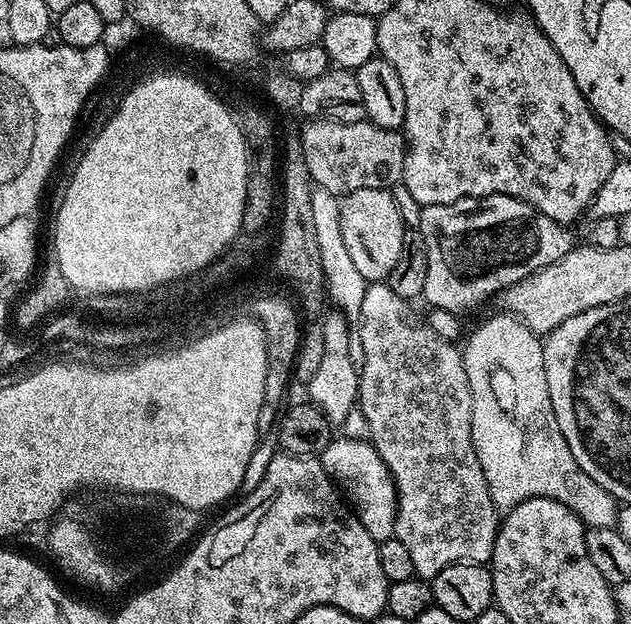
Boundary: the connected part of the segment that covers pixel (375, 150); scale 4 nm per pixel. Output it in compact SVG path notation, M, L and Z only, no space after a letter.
M314 118L299 130L307 171L318 187L338 196L359 188L391 190L403 179L405 135L401 130L380 130L374 122L332 122Z

